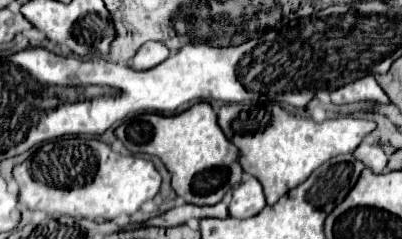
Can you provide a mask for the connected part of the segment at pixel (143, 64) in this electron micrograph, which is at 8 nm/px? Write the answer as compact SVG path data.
M147 41L135 55L131 67L141 71L141 69L151 69L157 67L161 61L165 61L171 55L171 51L167 49L165 43L161 41Z

